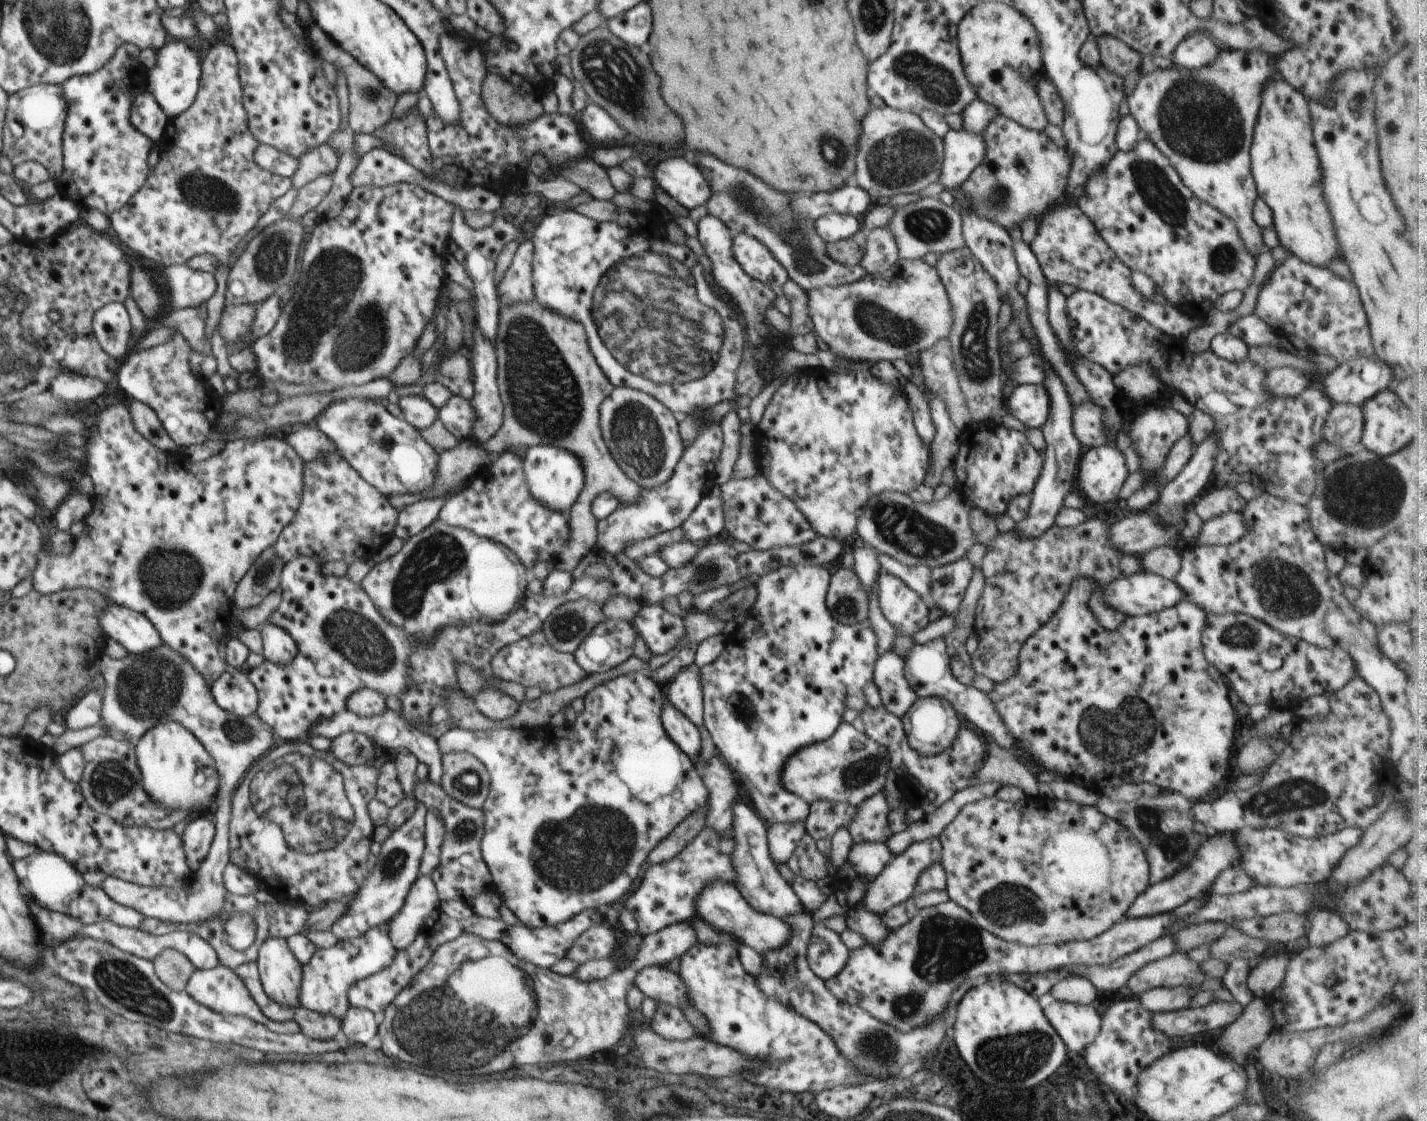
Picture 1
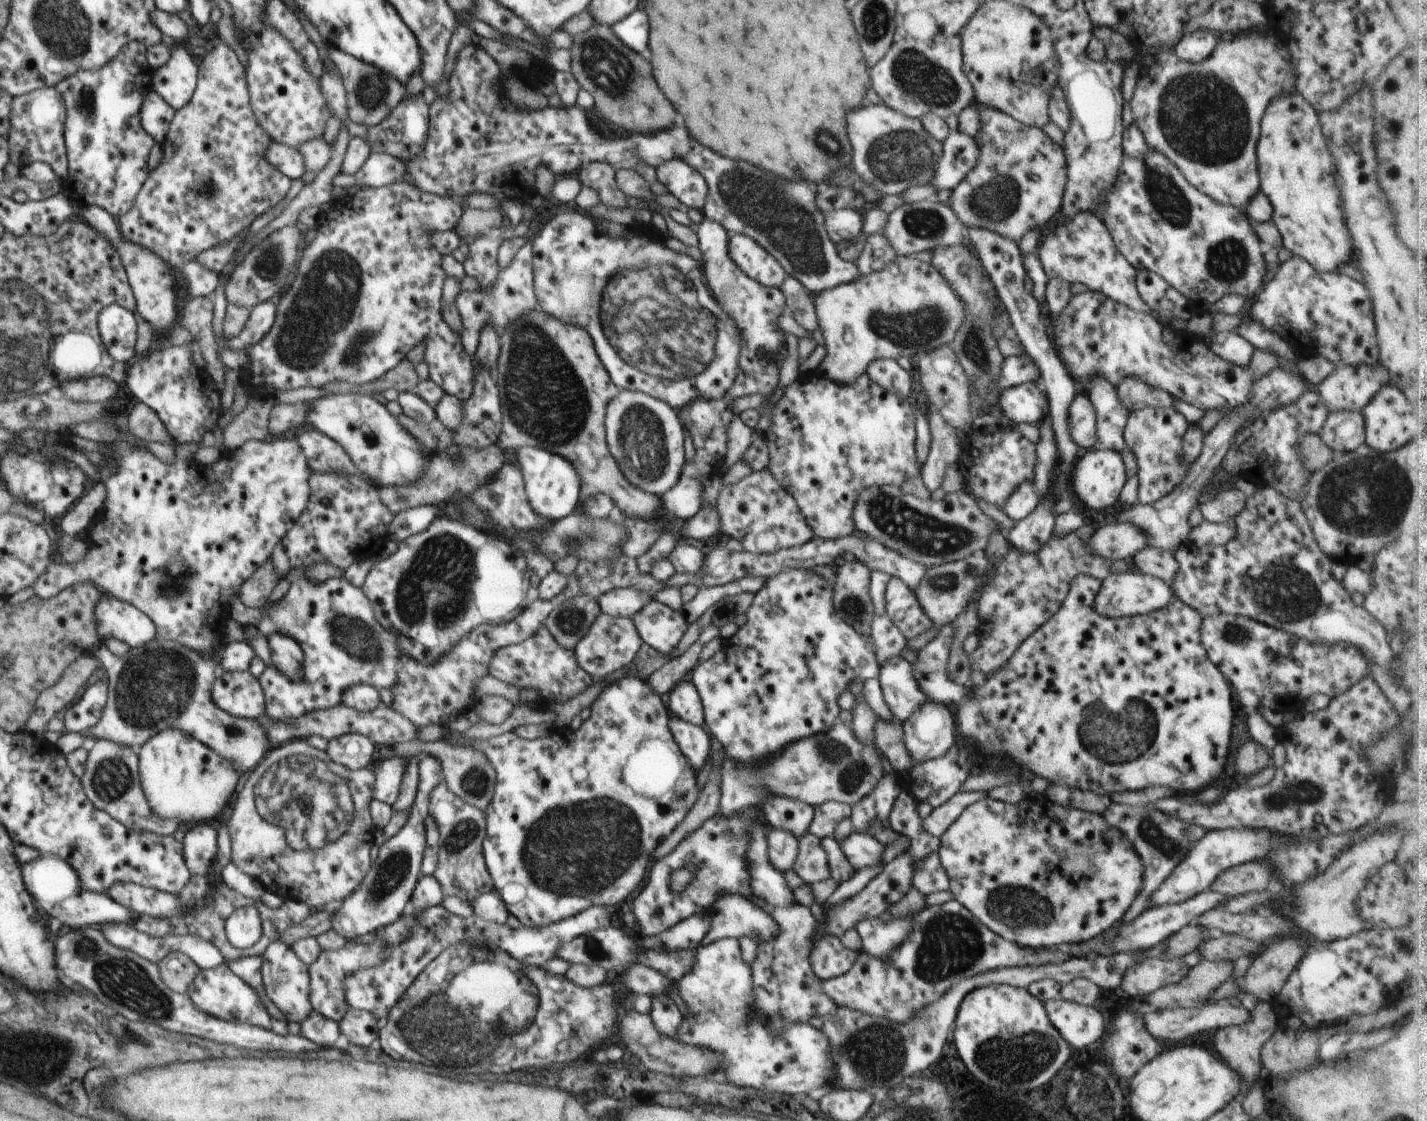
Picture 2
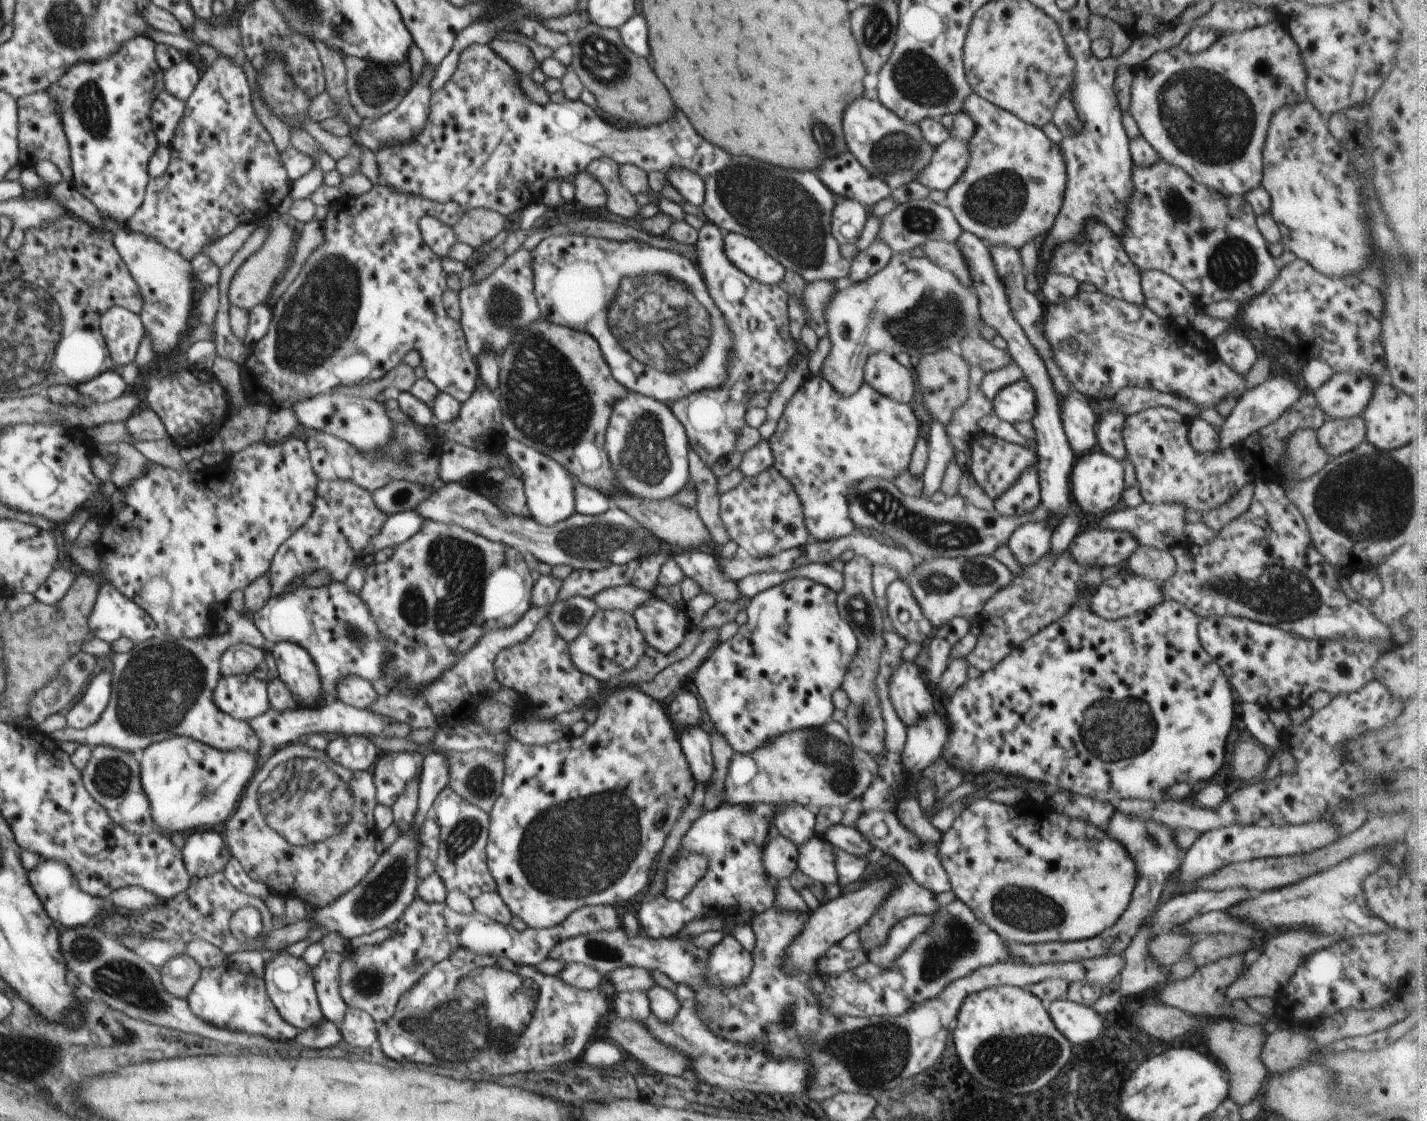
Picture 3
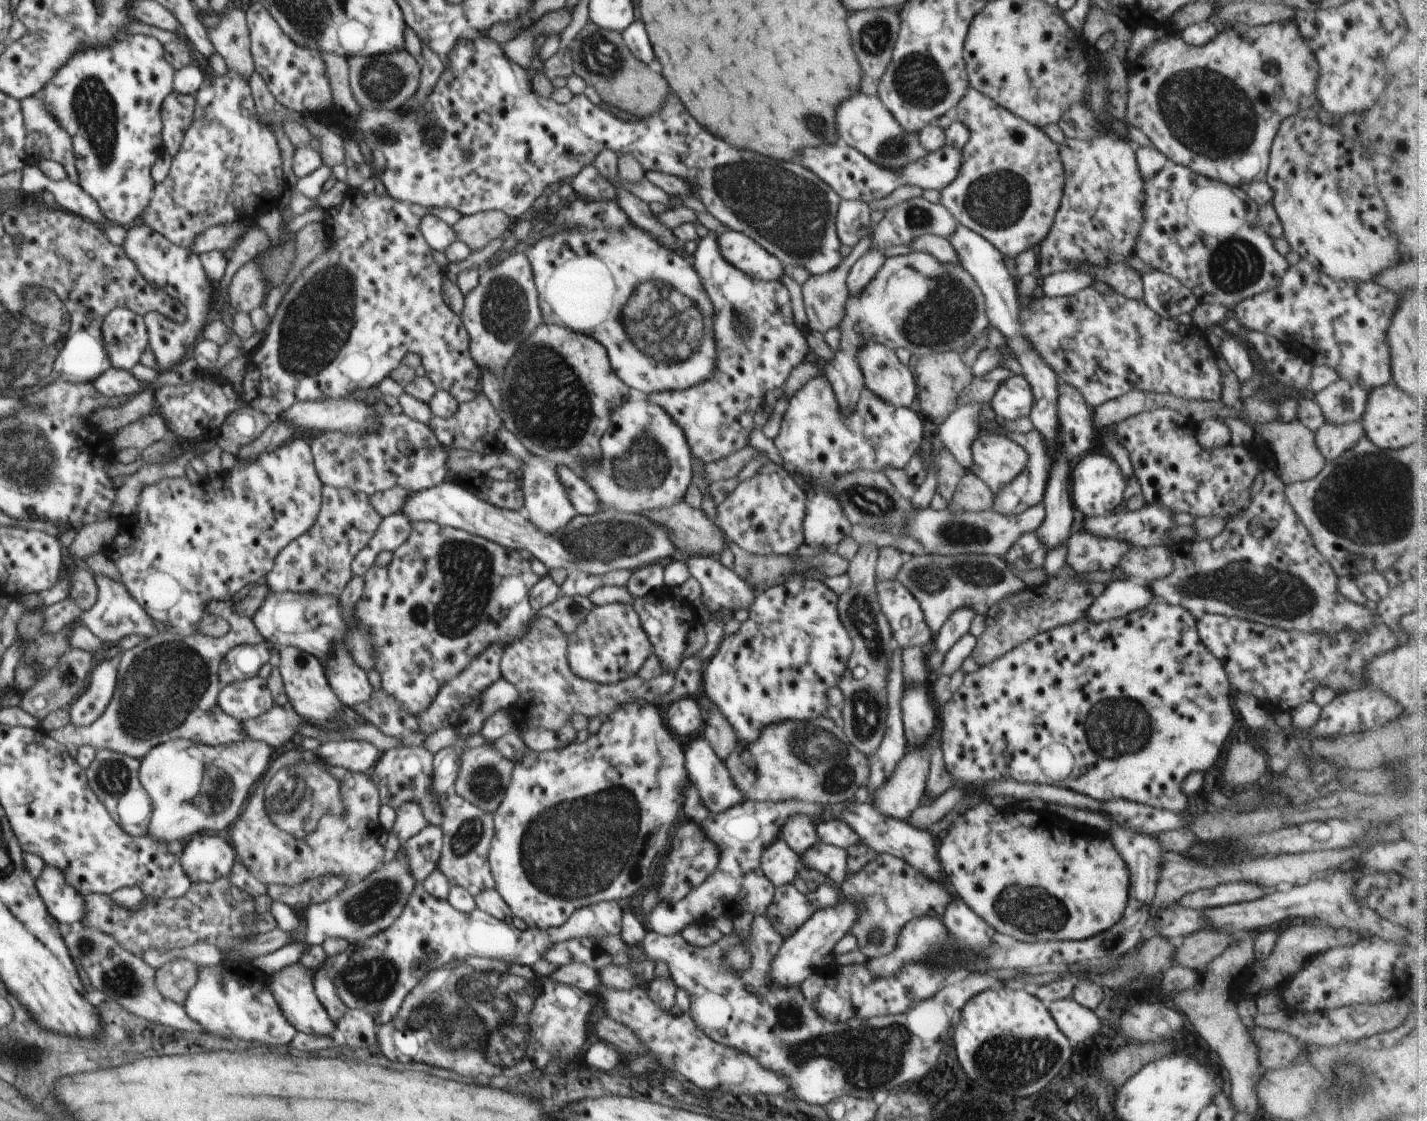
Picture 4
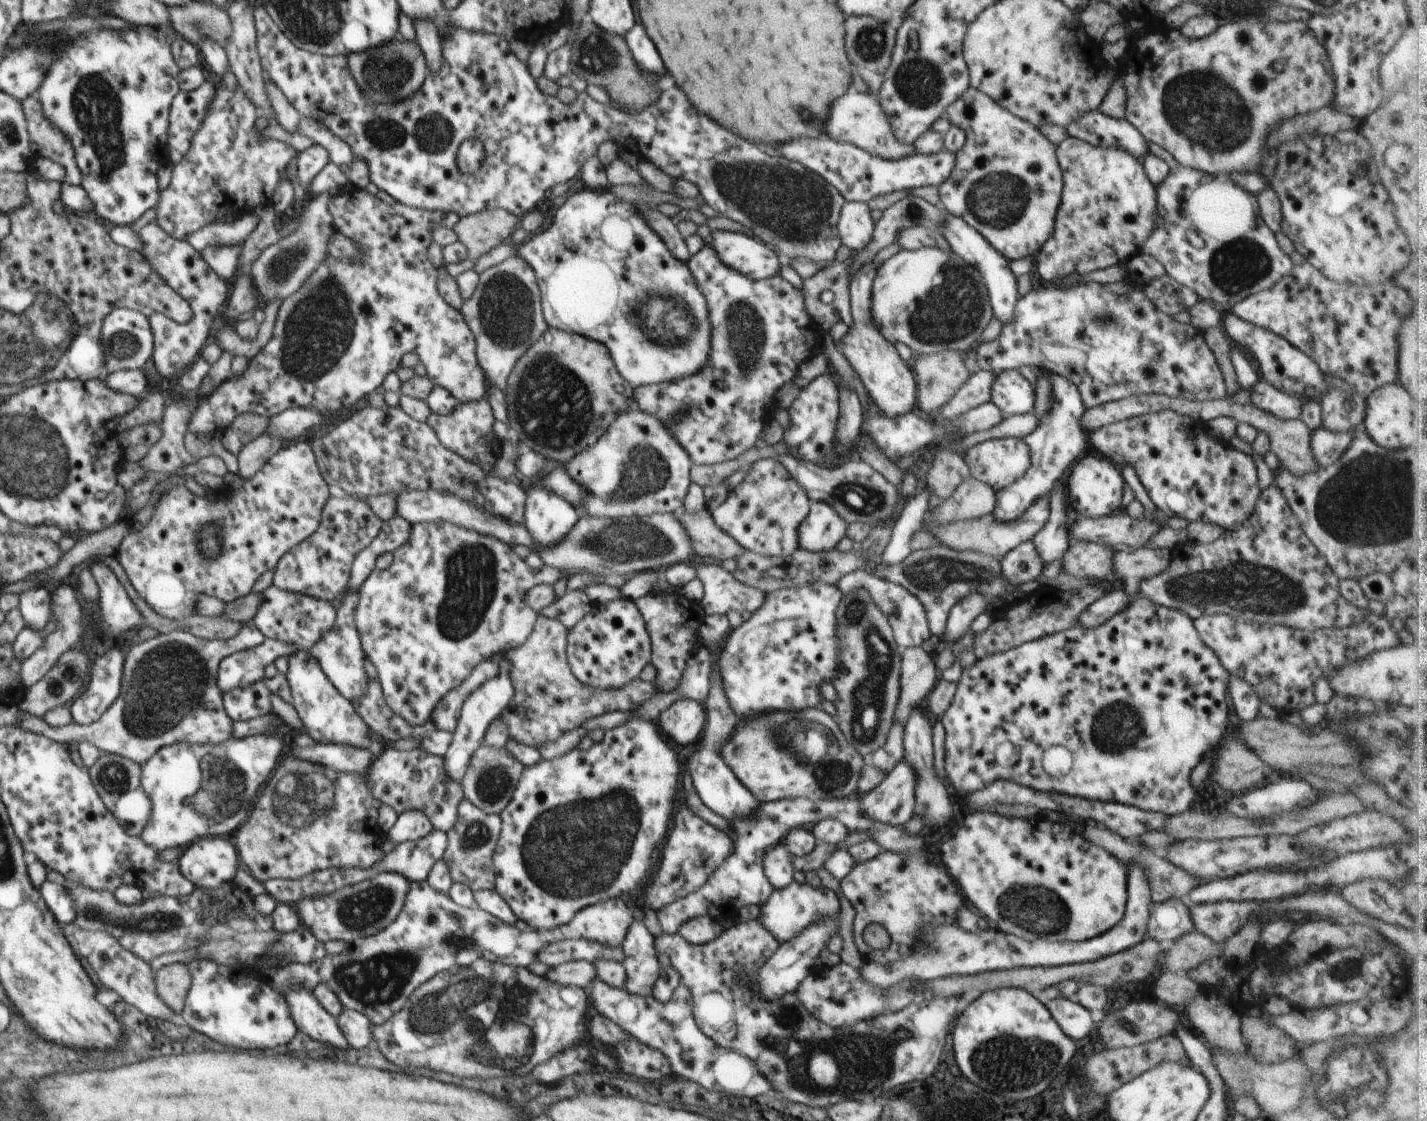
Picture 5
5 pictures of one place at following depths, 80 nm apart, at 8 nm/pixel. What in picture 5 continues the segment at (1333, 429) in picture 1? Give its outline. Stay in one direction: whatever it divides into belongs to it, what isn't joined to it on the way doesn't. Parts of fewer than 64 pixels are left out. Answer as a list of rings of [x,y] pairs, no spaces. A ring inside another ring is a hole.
[[[1322,428],[1312,432],[1310,446],[1317,466],[1326,468],[1337,461],[1342,453],[1350,446],[1356,430],[1337,433]]]

